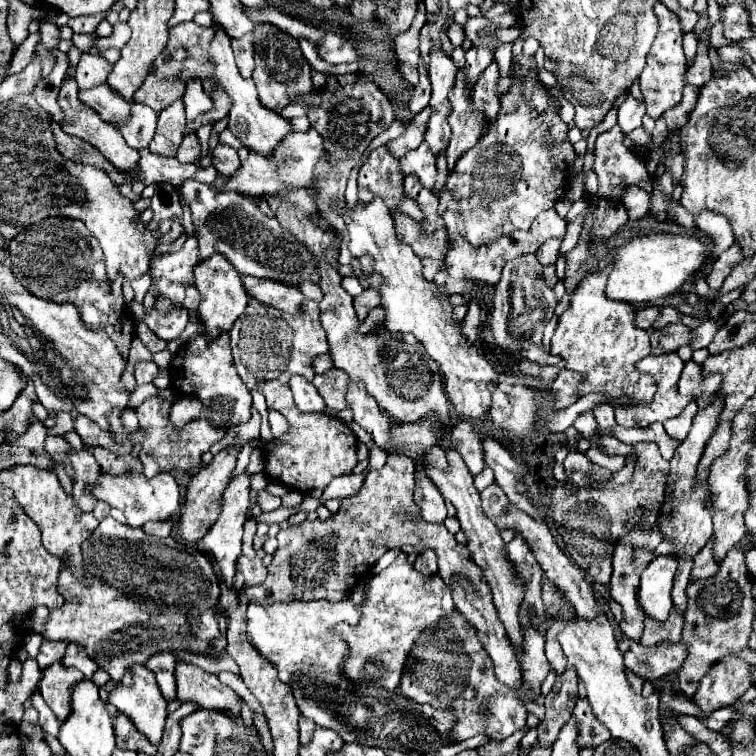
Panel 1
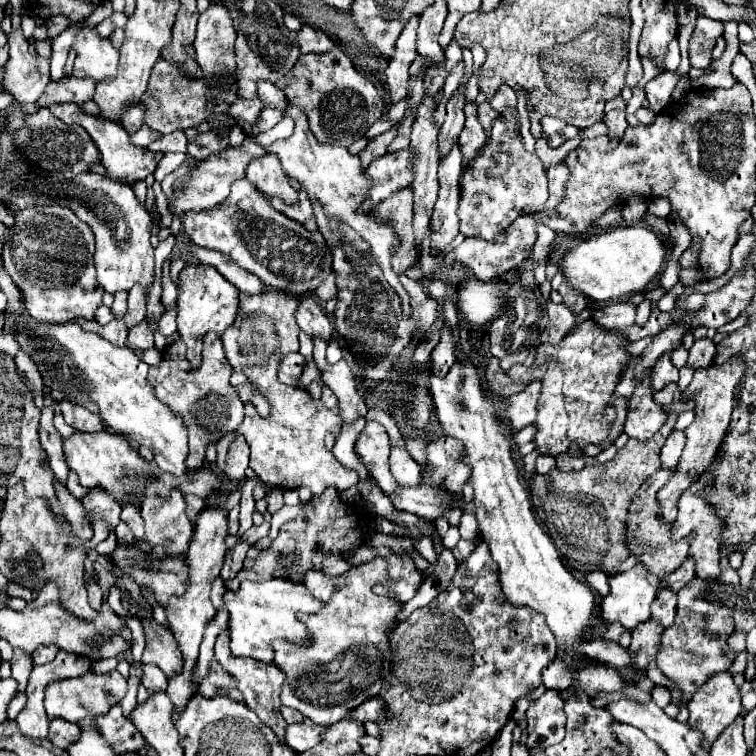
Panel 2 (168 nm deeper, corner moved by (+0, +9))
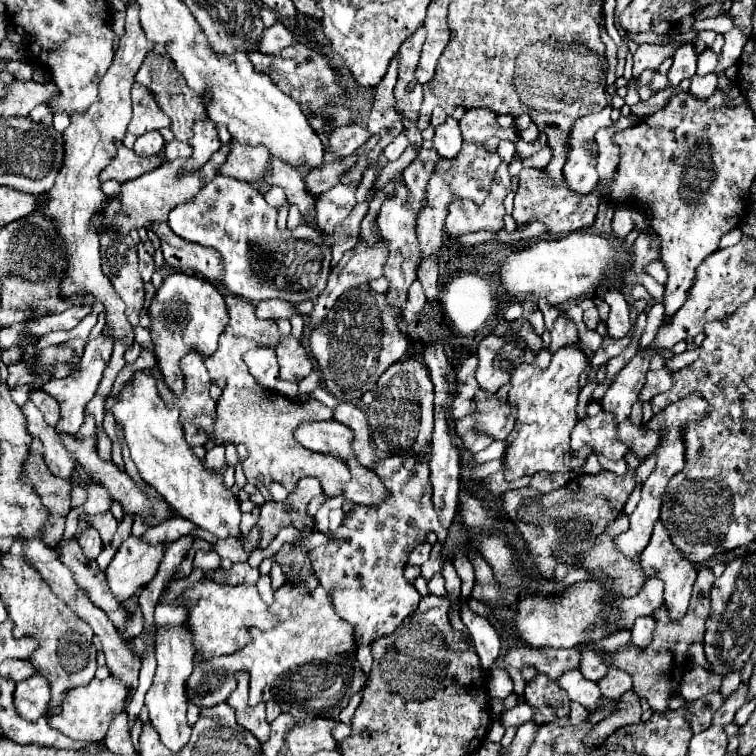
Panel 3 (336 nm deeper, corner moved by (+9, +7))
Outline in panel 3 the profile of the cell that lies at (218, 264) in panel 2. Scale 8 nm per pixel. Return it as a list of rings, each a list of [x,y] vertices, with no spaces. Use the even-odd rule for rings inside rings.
[[[158,223],[152,227],[154,233],[162,241],[164,259],[170,267],[178,271],[188,271],[206,277],[210,283],[218,283],[224,275],[224,261],[218,251],[212,247],[198,247],[198,243],[186,243],[184,239],[178,239],[166,223]]]

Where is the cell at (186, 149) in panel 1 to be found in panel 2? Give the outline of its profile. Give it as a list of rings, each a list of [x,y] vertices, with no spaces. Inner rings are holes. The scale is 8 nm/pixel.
[[[173,131],[169,135],[163,135],[159,141],[151,143],[147,147],[149,151],[161,151],[161,153],[169,153],[169,151],[181,151],[185,153],[187,149],[187,137],[183,131]]]

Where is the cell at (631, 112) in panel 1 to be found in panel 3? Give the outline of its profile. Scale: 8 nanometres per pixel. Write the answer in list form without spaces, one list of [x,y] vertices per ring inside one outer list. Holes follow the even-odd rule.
[[[604,107],[600,113],[584,115],[578,119],[578,123],[572,129],[570,135],[570,153],[568,161],[564,165],[564,175],[578,193],[592,191],[598,183],[598,143],[596,143],[596,131],[612,127],[610,119],[610,107]]]

